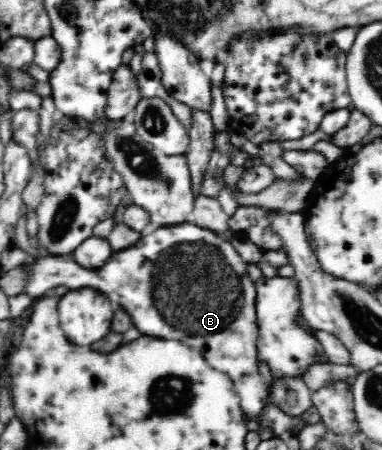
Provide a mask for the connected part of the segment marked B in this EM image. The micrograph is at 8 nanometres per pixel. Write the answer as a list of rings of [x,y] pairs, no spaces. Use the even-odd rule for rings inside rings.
[[[187,221],[185,223],[179,223],[179,225],[167,225],[156,228],[149,233],[142,235],[132,246],[125,248],[124,250],[115,253],[107,265],[99,267],[97,271],[93,269],[83,269],[81,265],[77,265],[75,261],[69,261],[69,259],[63,259],[63,255],[48,255],[40,257],[31,263],[29,263],[28,276],[26,279],[26,285],[23,292],[28,294],[28,296],[37,300],[38,298],[44,297],[45,291],[48,289],[53,289],[53,287],[65,286],[69,289],[77,290],[81,287],[93,287],[97,291],[103,291],[106,297],[109,297],[109,300],[118,309],[125,309],[129,312],[131,316],[132,323],[135,325],[142,335],[152,335],[153,337],[161,337],[161,339],[177,339],[177,341],[193,341],[195,349],[199,349],[203,353],[203,357],[209,361],[209,365],[217,371],[223,371],[227,374],[227,377],[231,377],[231,381],[237,387],[237,394],[240,400],[241,410],[244,412],[244,419],[249,421],[256,417],[264,407],[264,404],[268,401],[268,386],[265,385],[265,382],[261,380],[261,376],[258,370],[258,329],[257,329],[257,318],[255,311],[255,282],[251,280],[248,274],[248,263],[243,261],[239,252],[233,247],[229,241],[225,240],[225,236],[214,231],[203,229],[198,225]]]

